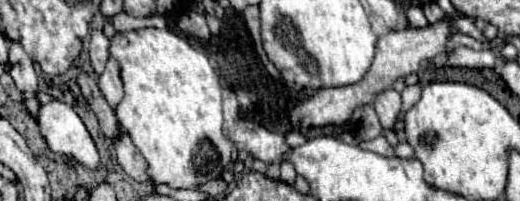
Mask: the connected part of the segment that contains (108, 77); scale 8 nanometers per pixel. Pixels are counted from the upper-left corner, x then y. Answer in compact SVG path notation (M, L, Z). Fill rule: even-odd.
M108 59L104 73L98 77L98 87L102 91L102 95L106 97L106 101L110 103L112 109L116 109L116 105L120 103L124 91L122 91L122 79L120 79L120 67L116 63L116 59Z

